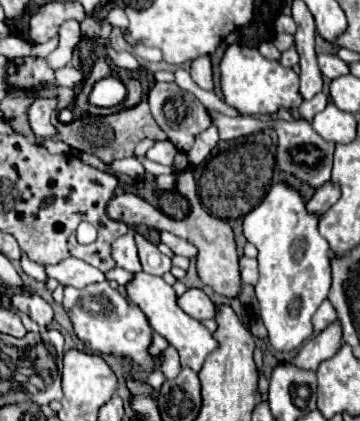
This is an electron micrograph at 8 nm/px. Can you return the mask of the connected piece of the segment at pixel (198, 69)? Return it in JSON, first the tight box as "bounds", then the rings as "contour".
{"bounds":[192,56,212,90],"contour":[[[200,56],[192,62],[192,78],[196,78],[198,86],[204,90],[212,90],[212,62],[210,56]]]}

